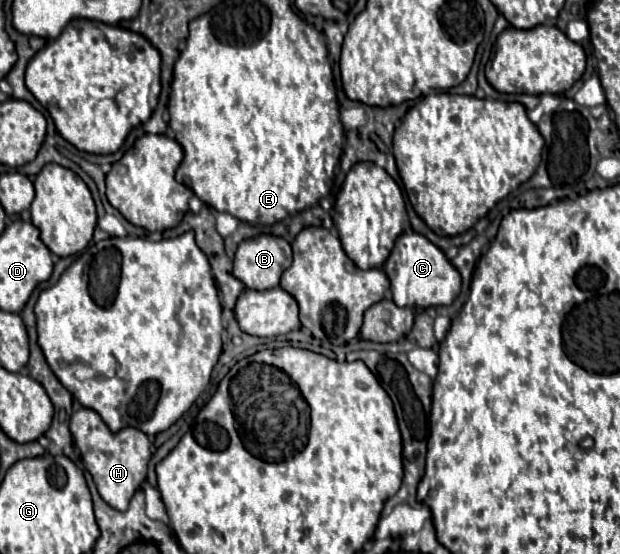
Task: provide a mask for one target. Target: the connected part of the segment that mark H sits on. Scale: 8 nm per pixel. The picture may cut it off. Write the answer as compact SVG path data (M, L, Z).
M81 408L71 416L69 422L75 446L81 452L83 464L89 470L89 474L93 476L93 482L97 484L97 490L101 494L101 498L117 508L117 510L127 510L131 496L137 492L137 488L141 486L141 482L147 476L147 464L151 458L151 442L147 440L147 436L137 430L137 428L123 428L121 432L113 434L107 424L101 420L101 416L95 410L89 408Z

